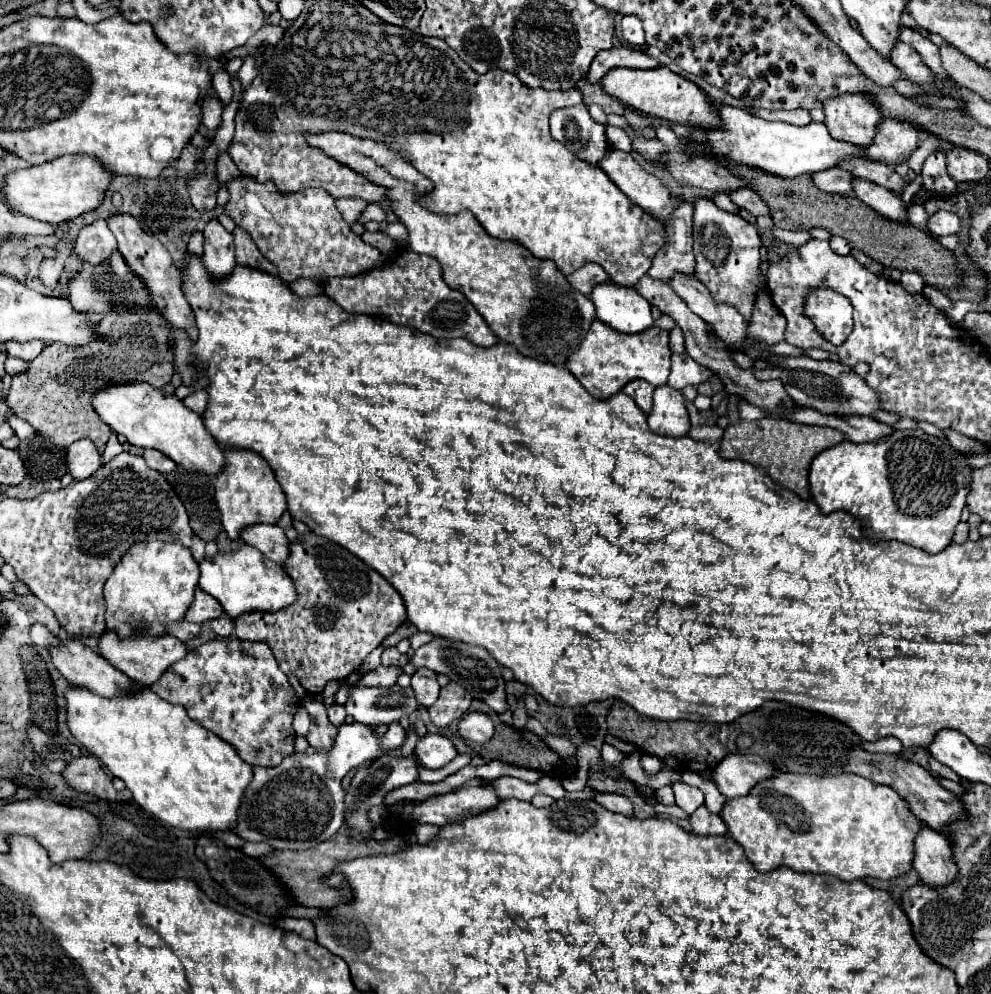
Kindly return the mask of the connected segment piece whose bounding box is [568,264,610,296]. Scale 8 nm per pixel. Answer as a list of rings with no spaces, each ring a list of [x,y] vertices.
[[[586,264],[586,266],[578,268],[576,272],[572,272],[572,274],[568,276],[568,282],[570,282],[578,292],[582,292],[582,294],[586,294],[586,296],[590,296],[592,288],[594,288],[596,284],[606,282],[606,280],[610,280],[608,274],[606,274],[606,270],[604,270],[602,266],[596,266],[596,264]]]

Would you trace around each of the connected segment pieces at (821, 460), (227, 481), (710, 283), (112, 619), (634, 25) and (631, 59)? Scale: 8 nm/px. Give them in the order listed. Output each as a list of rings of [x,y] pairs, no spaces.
[[[898,430],[878,442],[840,442],[820,452],[810,466],[812,500],[828,514],[846,510],[856,516],[868,540],[900,540],[930,554],[952,542],[954,526],[966,506],[970,472],[964,456],[948,442],[916,430]]]
[[[226,450],[226,470],[216,480],[216,504],[222,526],[230,540],[240,540],[244,528],[254,524],[276,524],[286,512],[286,494],[264,458],[250,450]]]
[[[698,198],[694,202],[694,256],[696,256],[696,278],[710,290],[716,304],[728,304],[736,308],[748,322],[756,306],[760,290],[768,292],[762,284],[762,238],[758,230],[740,218],[738,214],[724,212],[714,206],[710,198]]]
[[[144,542],[132,546],[104,584],[106,630],[114,630],[118,638],[164,636],[166,624],[184,620],[184,614],[194,600],[198,578],[198,564],[192,558],[192,552],[186,546],[180,546],[180,542]]]
[[[624,16],[622,18],[622,36],[630,44],[642,44],[644,42],[644,30],[642,30],[640,18]]]
[[[614,46],[610,50],[602,50],[590,64],[590,72],[586,76],[586,80],[590,84],[598,84],[604,74],[608,74],[610,70],[614,68],[642,68],[642,70],[648,70],[648,68],[658,68],[658,60],[642,54],[642,52],[636,52],[636,50],[630,50],[630,48],[624,48],[624,46]]]

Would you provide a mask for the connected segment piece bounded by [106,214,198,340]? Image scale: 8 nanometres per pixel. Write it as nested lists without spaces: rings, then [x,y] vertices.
[[[110,214],[110,216],[106,218],[106,222],[108,222],[110,232],[112,232],[112,234],[116,236],[116,240],[118,240],[118,250],[124,254],[124,258],[126,258],[128,266],[132,268],[132,272],[138,274],[138,276],[146,282],[148,290],[150,290],[152,296],[154,296],[154,304],[162,310],[164,318],[166,318],[172,326],[184,328],[184,330],[190,334],[190,338],[196,340],[198,336],[196,336],[196,326],[194,326],[194,320],[192,320],[192,310],[190,310],[188,302],[184,300],[184,294],[182,294],[182,290],[180,290],[178,266],[174,264],[174,260],[172,260],[172,256],[168,254],[168,250],[166,250],[156,238],[152,238],[150,234],[146,234],[146,232],[140,228],[138,220],[136,220],[134,216],[130,216],[130,214]]]

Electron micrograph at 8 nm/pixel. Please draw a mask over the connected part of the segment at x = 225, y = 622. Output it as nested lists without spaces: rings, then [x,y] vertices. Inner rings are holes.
[[[222,614],[220,618],[212,620],[210,626],[212,626],[212,630],[214,630],[216,634],[220,634],[220,636],[230,636],[230,634],[232,634],[232,624],[230,624],[230,616],[228,616],[228,614]]]

